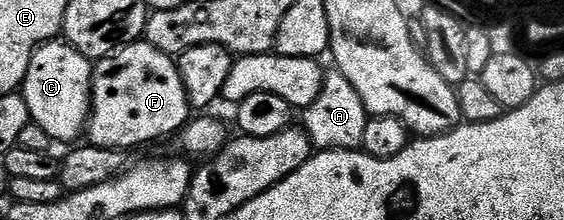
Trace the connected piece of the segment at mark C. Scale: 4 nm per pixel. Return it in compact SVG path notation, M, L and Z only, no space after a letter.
M64 39L49 41L46 45L39 46L31 55L31 63L27 67L25 82L21 84L19 92L27 103L30 122L43 127L43 131L47 131L50 142L73 141L69 143L77 143L82 140L89 123L93 104L93 66L94 62Z

